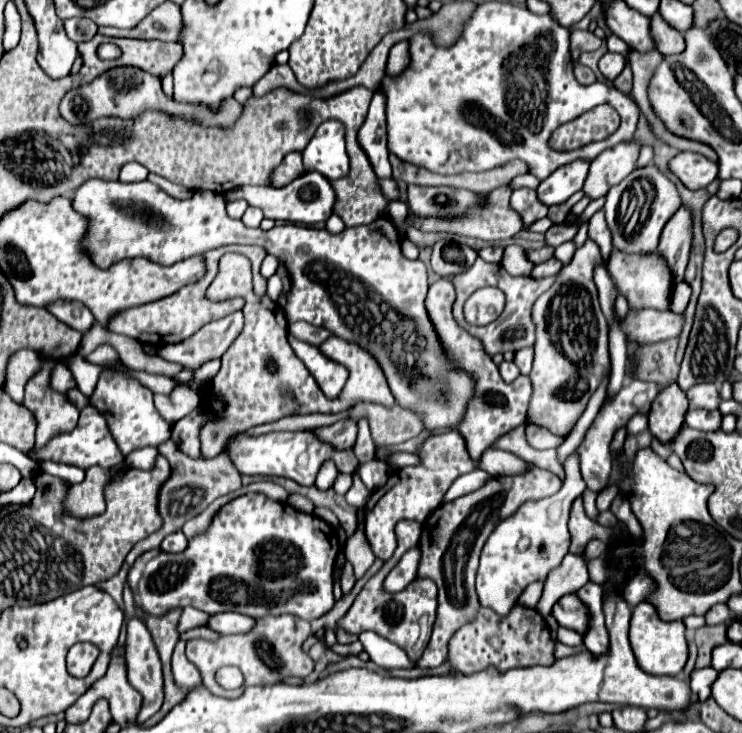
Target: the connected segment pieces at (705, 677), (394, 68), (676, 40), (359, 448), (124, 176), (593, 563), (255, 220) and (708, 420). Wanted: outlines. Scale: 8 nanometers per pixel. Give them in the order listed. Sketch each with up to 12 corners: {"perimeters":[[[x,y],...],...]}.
{"perimeters":[[[714,668],[694,670],[692,694],[704,702],[712,694],[712,682],[720,672]],[[398,42],[388,56],[386,74],[408,68],[408,42]],[[660,14],[652,16],[652,38],[664,56],[684,52],[684,36]],[[366,418],[357,423],[358,433],[353,451],[359,464],[375,457]],[[136,162],[122,167],[122,182],[146,180],[149,171]],[[605,559],[588,562],[590,581],[604,584],[608,580]],[[248,208],[242,222],[250,228],[260,226],[264,214],[260,208]],[[690,410],[686,424],[702,432],[718,432],[720,410]]]}

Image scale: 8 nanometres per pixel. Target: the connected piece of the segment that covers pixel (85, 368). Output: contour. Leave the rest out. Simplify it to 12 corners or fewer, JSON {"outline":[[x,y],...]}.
{"outline":[[74,354],[68,368],[76,386],[90,396],[106,370]]}

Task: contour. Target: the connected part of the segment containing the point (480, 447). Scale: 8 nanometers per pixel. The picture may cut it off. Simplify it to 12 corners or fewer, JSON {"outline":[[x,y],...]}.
{"outline":[[452,282],[428,290],[444,348],[476,378],[456,426],[472,460],[528,420],[532,384],[502,380],[482,344],[454,322]]}

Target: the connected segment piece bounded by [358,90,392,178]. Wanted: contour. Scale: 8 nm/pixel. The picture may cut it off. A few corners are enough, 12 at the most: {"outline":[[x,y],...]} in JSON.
{"outline":[[376,90],[360,146],[378,178],[392,178],[386,96]]}

